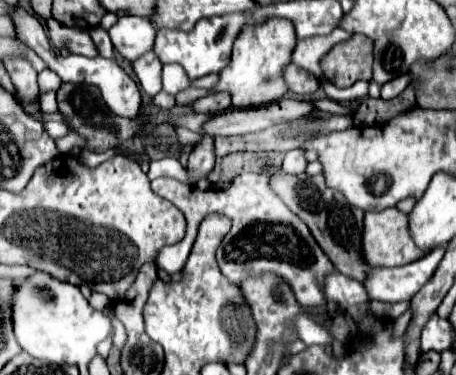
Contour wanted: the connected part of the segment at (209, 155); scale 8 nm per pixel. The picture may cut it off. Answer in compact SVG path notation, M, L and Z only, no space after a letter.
M204 134L202 140L190 152L188 166L186 166L190 170L190 174L192 174L192 178L194 178L192 184L198 184L202 178L208 176L208 172L214 168L214 160L216 160L214 138L210 134Z

